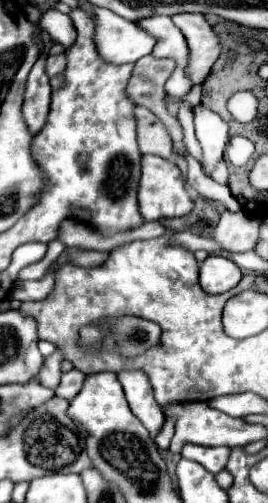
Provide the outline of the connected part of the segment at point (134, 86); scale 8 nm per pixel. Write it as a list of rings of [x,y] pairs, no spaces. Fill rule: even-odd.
[[[153,55],[141,57],[135,63],[127,93],[137,101],[137,105],[151,109],[165,123],[173,141],[183,141],[183,129],[179,121],[165,107],[165,81],[173,73],[173,69],[175,61],[171,59],[157,59]]]

